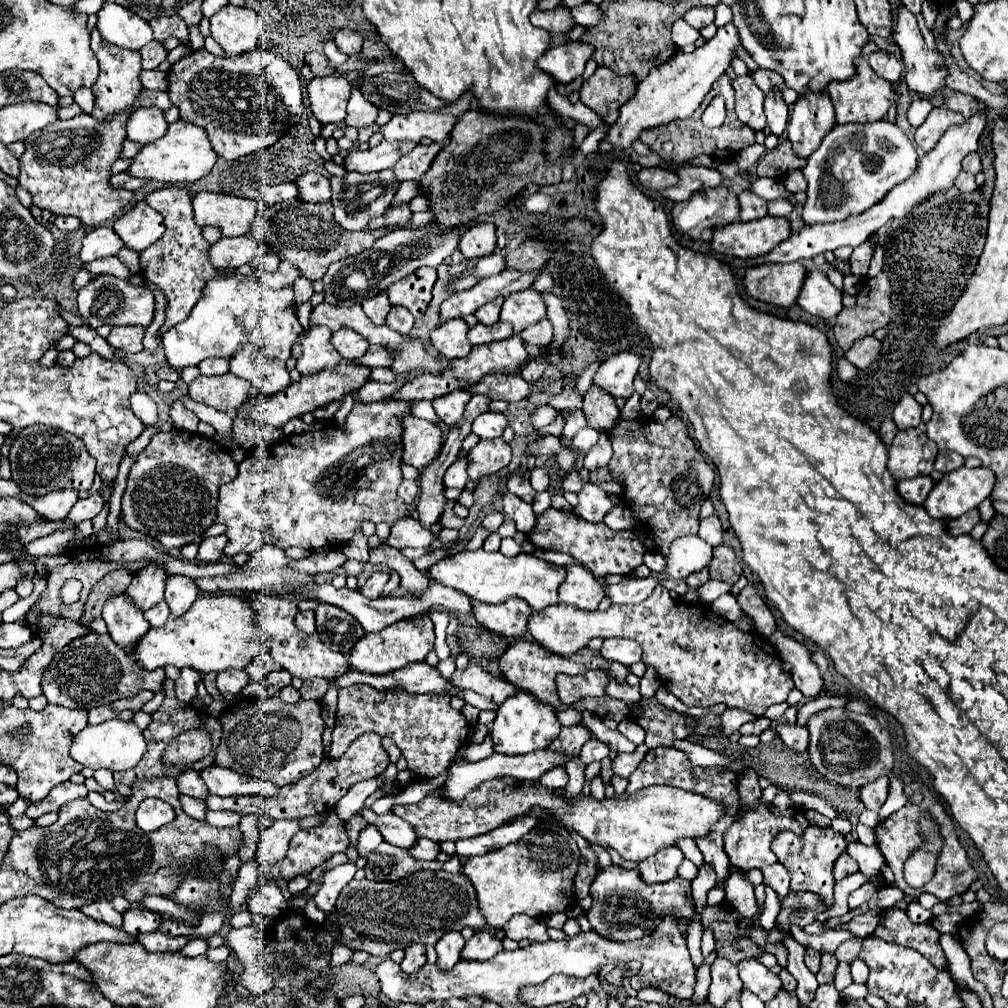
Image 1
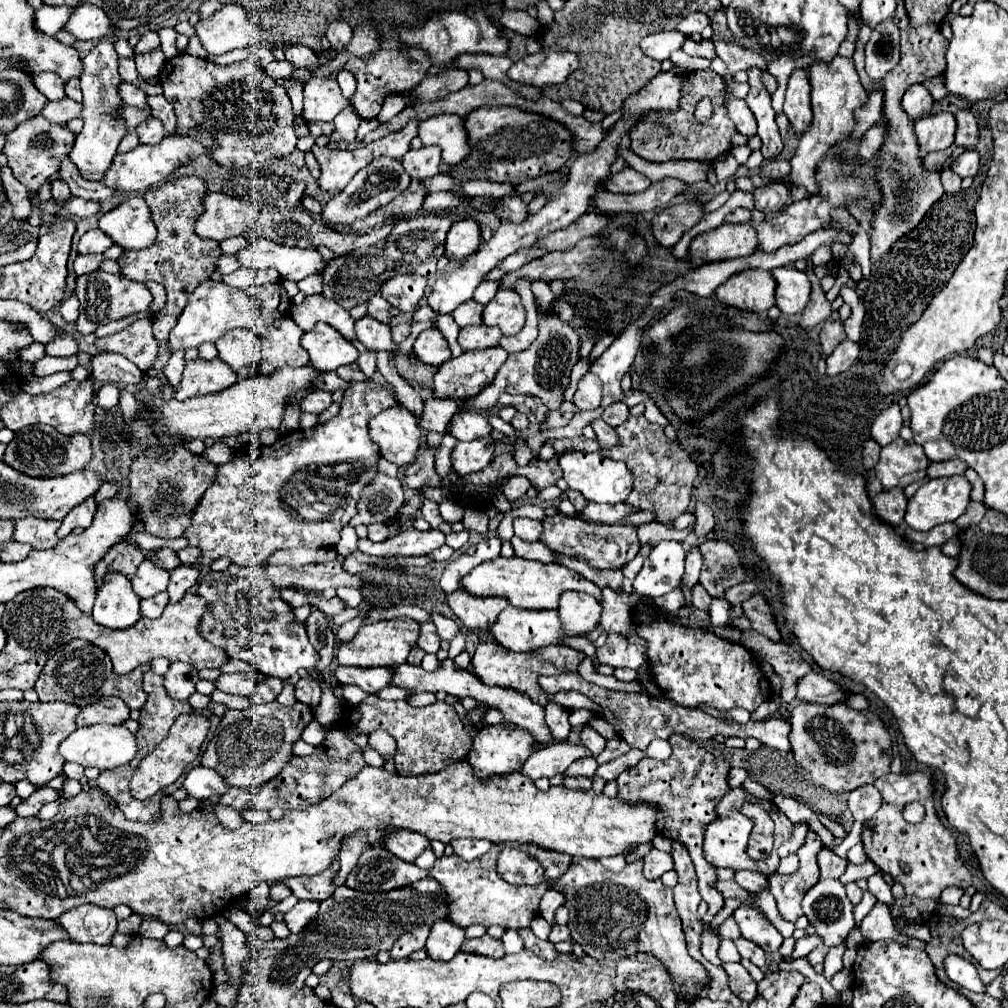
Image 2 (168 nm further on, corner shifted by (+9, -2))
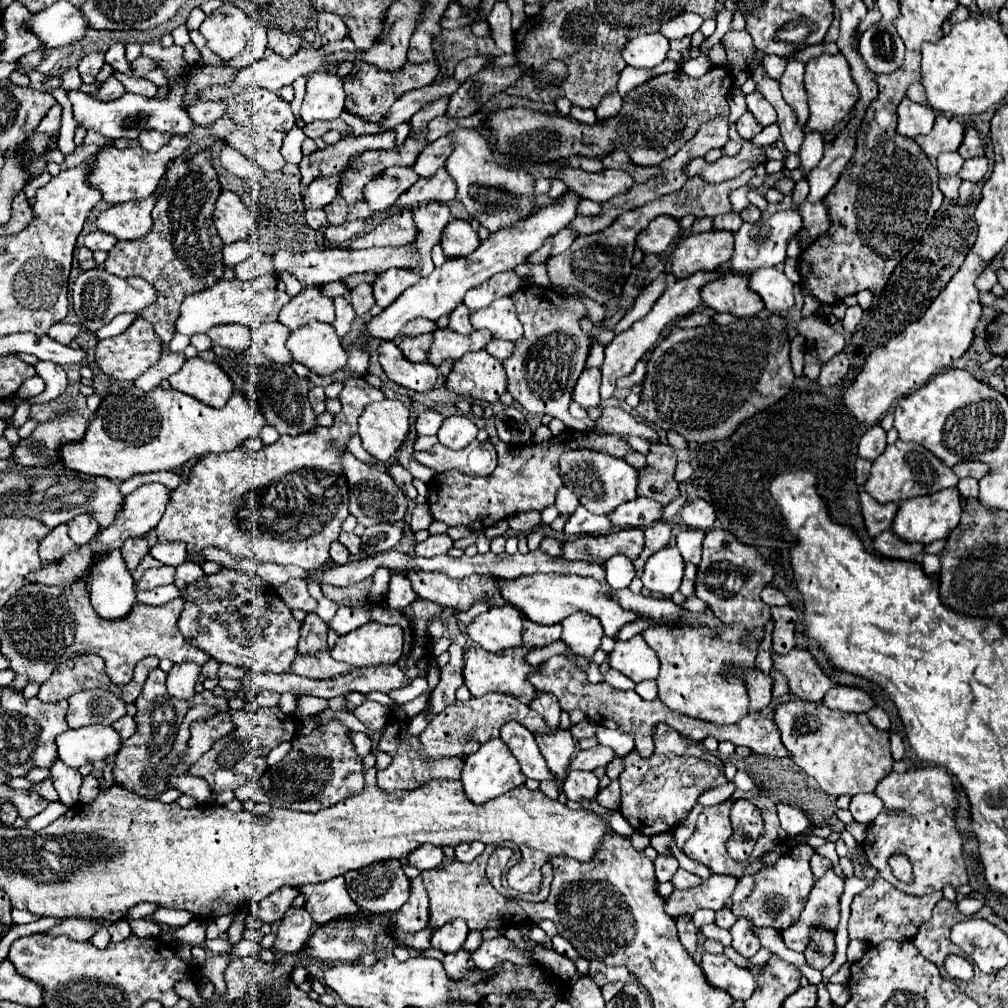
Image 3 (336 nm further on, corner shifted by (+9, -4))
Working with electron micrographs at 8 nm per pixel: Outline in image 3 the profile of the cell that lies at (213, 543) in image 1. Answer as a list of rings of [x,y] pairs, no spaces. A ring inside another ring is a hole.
[[[156,542],[152,548],[150,548],[150,554],[160,560],[162,564],[168,564],[168,566],[178,566],[182,562],[186,562],[186,548],[184,544],[180,542],[172,542],[172,544],[162,544],[162,542]]]

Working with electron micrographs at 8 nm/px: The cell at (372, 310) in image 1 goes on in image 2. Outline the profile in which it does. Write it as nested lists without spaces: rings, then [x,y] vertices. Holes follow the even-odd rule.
[[[368,314],[362,316],[360,320],[356,320],[356,336],[370,350],[392,352],[396,348],[396,344],[392,342],[392,336],[390,336],[390,326],[378,322],[376,318],[372,318]]]

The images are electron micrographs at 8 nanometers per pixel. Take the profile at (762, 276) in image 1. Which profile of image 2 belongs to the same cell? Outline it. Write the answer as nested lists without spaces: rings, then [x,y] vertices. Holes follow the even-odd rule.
[[[744,270],[716,288],[720,302],[750,312],[766,312],[776,306],[774,292],[776,280],[766,270]]]

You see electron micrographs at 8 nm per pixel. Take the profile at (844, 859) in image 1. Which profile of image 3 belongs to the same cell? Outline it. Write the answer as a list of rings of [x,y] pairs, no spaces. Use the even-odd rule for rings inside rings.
[[[814,854],[812,856],[812,860],[810,860],[810,868],[812,868],[812,874],[814,874],[814,878],[818,880],[828,868],[830,868],[832,864],[830,864],[830,860],[828,858],[824,858],[824,856],[820,856],[820,854]]]

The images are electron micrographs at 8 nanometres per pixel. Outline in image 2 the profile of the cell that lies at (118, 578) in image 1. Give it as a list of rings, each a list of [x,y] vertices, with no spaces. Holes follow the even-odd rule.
[[[120,542],[116,546],[112,546],[106,556],[96,564],[96,588],[102,584],[102,580],[112,574],[112,572],[120,572],[128,578],[132,578],[136,574],[138,564],[144,560],[146,556],[142,554],[142,550],[134,544],[128,542]]]

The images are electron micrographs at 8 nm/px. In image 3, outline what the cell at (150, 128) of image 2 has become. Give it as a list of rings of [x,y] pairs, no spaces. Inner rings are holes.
[[[140,132],[138,142],[140,142],[140,146],[142,146],[144,150],[148,150],[148,152],[158,152],[164,144],[170,142],[170,138],[172,138],[172,136],[164,134],[164,132]]]

